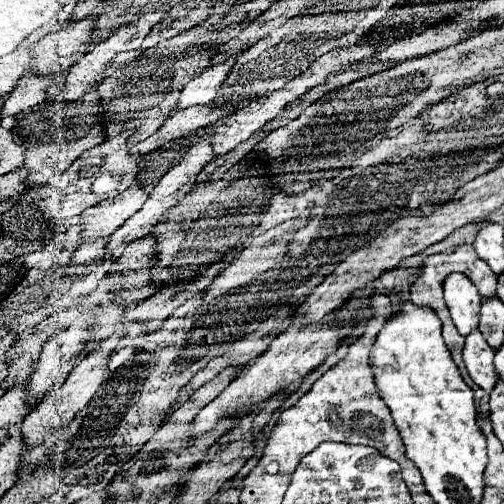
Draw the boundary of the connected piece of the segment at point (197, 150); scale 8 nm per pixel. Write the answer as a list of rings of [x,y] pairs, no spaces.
[[[207,139],[195,141],[195,143],[187,149],[185,157],[183,157],[177,165],[173,165],[173,169],[157,183],[157,187],[151,191],[151,195],[149,195],[149,199],[145,201],[145,205],[141,207],[141,211],[135,213],[131,219],[127,219],[127,221],[119,227],[119,231],[113,233],[107,249],[109,249],[109,251],[117,251],[119,247],[123,247],[123,245],[127,245],[127,243],[131,243],[131,241],[135,241],[135,239],[149,235],[151,229],[153,229],[157,223],[167,221],[165,213],[167,213],[169,209],[173,209],[173,207],[179,205],[179,201],[181,201],[181,199],[193,189],[193,185],[199,181],[199,173],[201,173],[201,171],[205,169],[205,165],[211,163],[213,159],[215,159],[215,151],[213,151],[211,143],[209,143]]]

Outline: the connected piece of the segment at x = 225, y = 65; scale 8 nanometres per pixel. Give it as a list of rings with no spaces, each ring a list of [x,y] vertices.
[[[229,57],[227,61],[211,65],[201,75],[191,79],[185,85],[185,89],[181,91],[181,101],[179,101],[177,109],[187,109],[187,107],[193,107],[193,105],[213,103],[217,99],[219,87],[223,85],[227,75],[231,73],[235,61],[237,61],[237,57]]]

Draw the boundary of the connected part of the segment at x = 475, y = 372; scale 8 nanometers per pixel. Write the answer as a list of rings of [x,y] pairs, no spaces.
[[[479,331],[467,335],[467,343],[463,349],[463,361],[467,365],[471,379],[487,393],[495,387],[495,381],[499,379],[495,373],[493,357],[495,357],[495,351],[487,345],[485,337]]]

